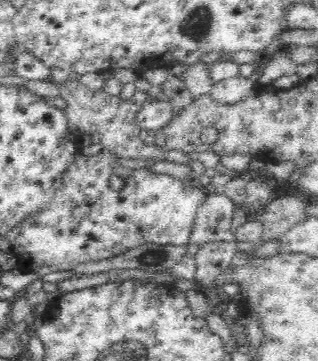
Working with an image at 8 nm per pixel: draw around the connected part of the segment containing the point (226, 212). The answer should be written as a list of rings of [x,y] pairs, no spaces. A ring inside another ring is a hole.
[[[222,192],[209,194],[199,207],[196,220],[186,245],[199,245],[212,241],[237,241],[231,232],[231,222],[237,204]]]

